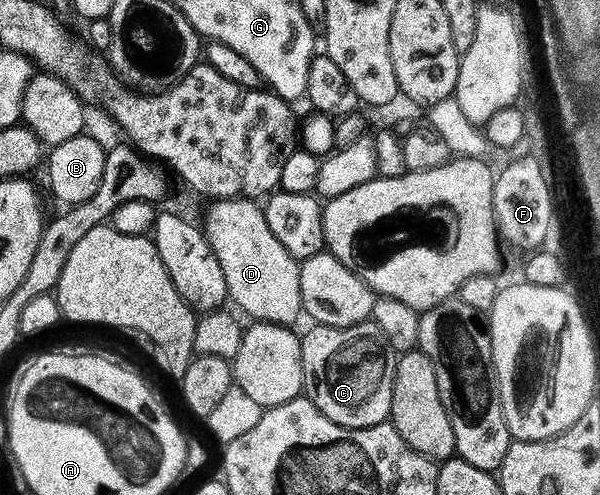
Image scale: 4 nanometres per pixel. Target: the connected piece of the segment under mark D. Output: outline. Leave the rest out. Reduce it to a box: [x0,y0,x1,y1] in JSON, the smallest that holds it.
[202,199,302,325]

